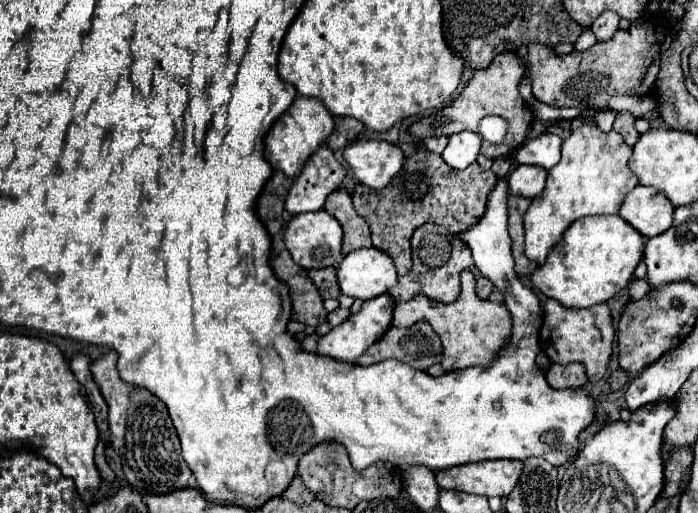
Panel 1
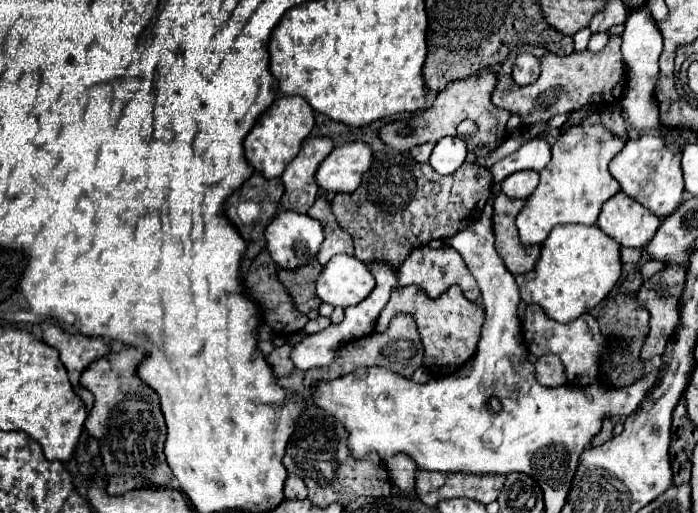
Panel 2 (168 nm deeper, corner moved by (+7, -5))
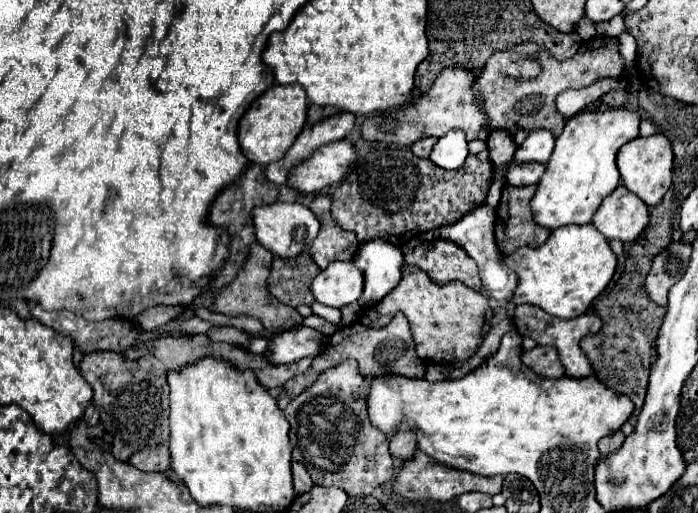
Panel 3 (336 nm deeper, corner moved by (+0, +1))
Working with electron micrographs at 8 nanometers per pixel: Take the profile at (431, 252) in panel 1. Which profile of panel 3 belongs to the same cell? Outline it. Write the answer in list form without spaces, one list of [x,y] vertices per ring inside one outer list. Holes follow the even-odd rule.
[[[451,240],[421,242],[405,254],[405,262],[421,268],[437,284],[459,280],[469,288],[481,290],[481,280],[475,260]]]

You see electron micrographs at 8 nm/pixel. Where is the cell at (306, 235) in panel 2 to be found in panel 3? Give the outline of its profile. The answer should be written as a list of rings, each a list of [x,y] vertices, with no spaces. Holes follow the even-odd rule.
[[[273,202],[267,206],[259,206],[251,212],[251,218],[253,218],[253,226],[255,226],[255,240],[269,252],[283,256],[283,258],[291,258],[291,256],[307,250],[311,240],[319,232],[319,220],[313,216],[313,212],[307,206],[303,206],[299,202],[293,202],[293,204]]]

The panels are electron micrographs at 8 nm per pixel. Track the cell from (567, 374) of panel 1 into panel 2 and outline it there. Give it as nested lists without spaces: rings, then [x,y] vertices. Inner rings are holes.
[[[554,354],[540,356],[536,362],[536,380],[548,388],[564,386],[566,374],[564,374],[564,366],[562,366],[560,358],[556,358]]]

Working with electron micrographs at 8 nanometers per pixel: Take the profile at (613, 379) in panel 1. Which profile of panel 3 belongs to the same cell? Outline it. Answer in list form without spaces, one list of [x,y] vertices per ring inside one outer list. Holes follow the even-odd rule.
[[[615,432],[615,434],[607,436],[607,438],[603,438],[603,440],[599,442],[599,450],[601,450],[601,456],[607,456],[607,454],[611,454],[611,452],[617,452],[617,450],[621,448],[623,440],[625,440],[623,432]]]

